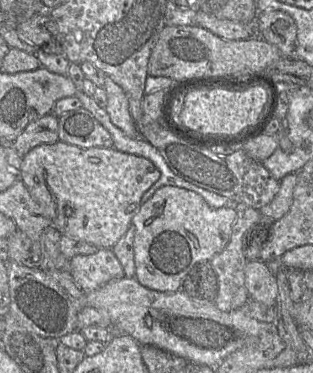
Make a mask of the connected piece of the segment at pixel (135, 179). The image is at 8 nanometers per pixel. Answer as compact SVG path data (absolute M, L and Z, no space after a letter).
M57 141L31 149L22 157L18 178L45 210L52 225L62 235L88 242L100 248L112 248L126 233L141 206L143 194L160 178L160 171L147 158L121 152L114 147L83 148Z

